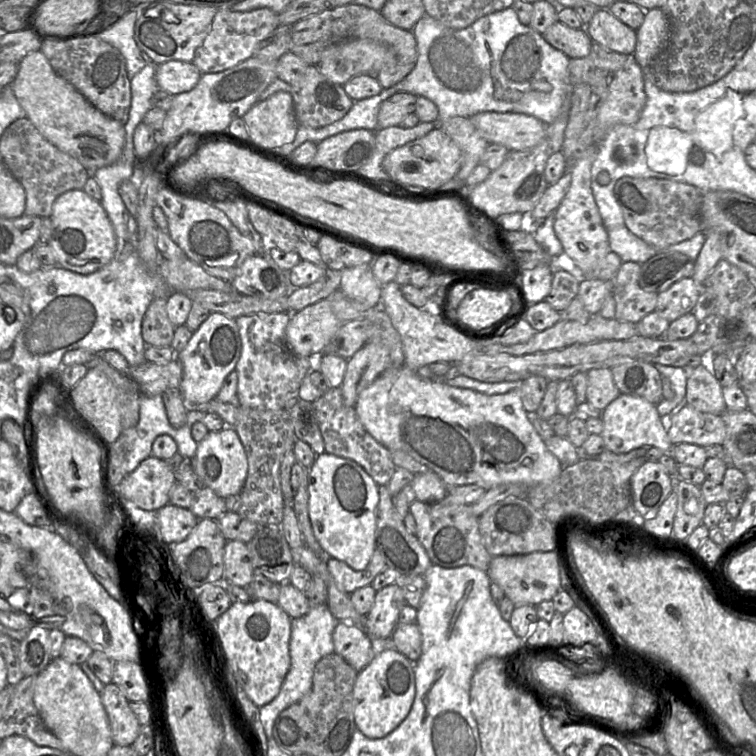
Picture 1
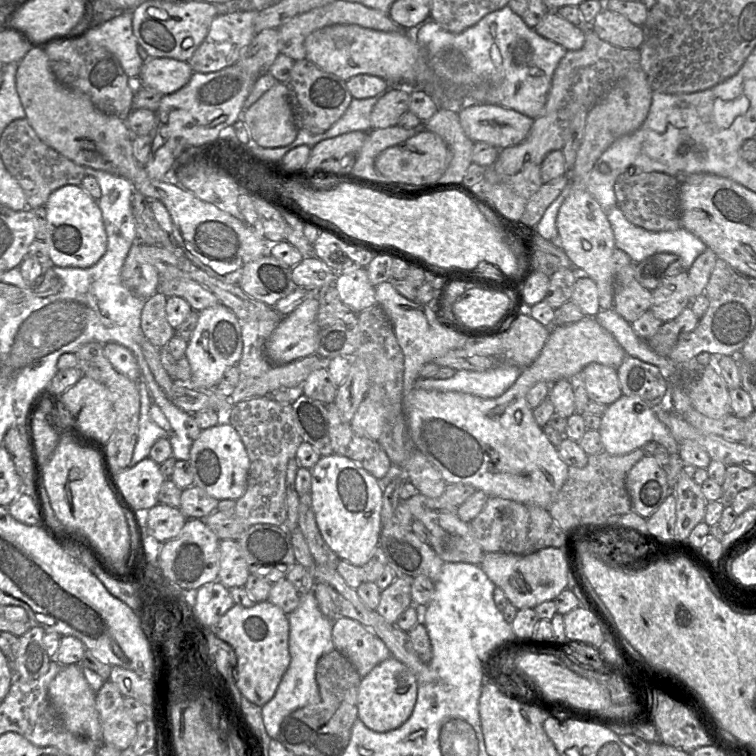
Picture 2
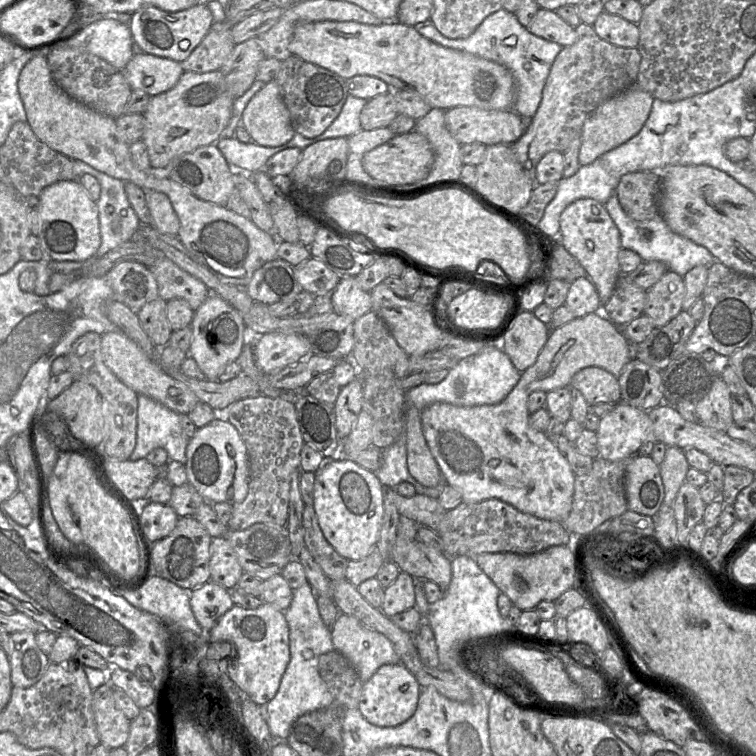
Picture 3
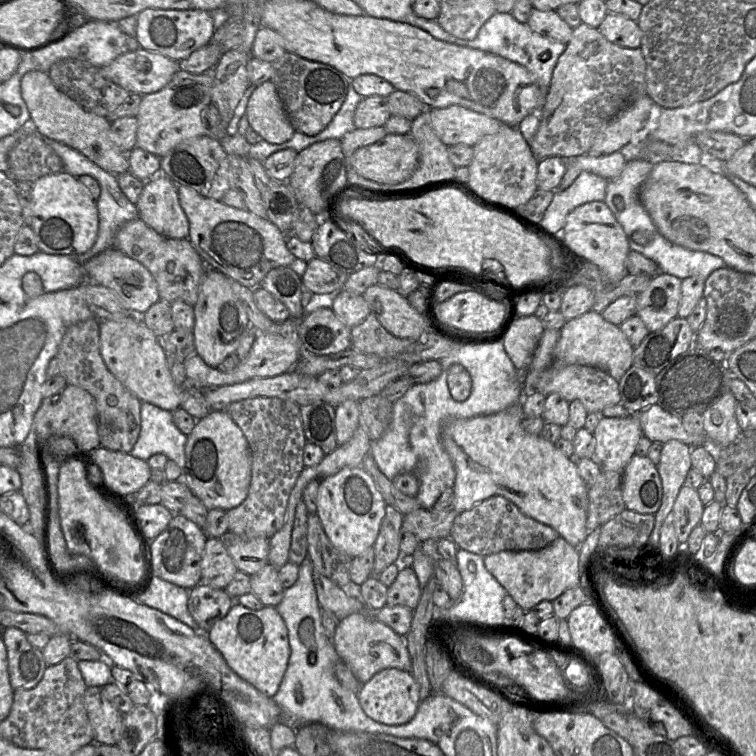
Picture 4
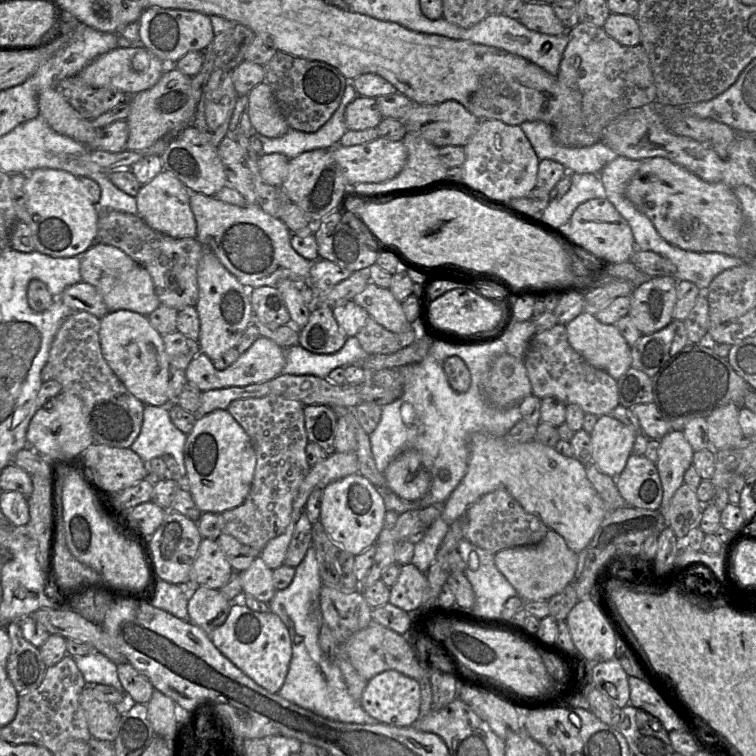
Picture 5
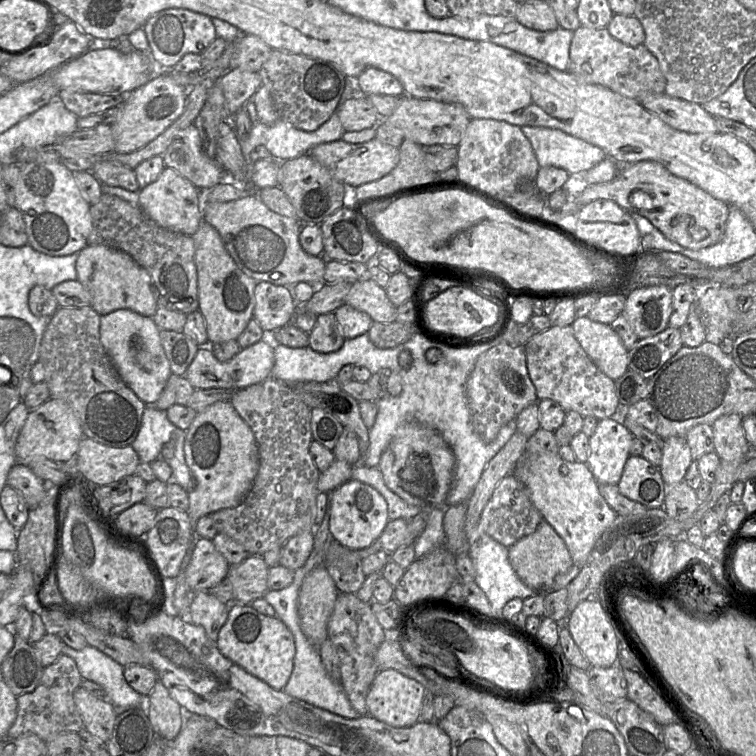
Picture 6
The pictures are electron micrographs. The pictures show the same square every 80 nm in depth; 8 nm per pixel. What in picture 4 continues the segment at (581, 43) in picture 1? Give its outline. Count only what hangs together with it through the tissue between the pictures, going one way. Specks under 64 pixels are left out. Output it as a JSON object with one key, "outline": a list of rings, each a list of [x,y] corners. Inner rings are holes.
{"outline":[[[533,8],[527,25],[532,31],[552,41],[567,44],[572,37],[573,29],[553,10]]]}

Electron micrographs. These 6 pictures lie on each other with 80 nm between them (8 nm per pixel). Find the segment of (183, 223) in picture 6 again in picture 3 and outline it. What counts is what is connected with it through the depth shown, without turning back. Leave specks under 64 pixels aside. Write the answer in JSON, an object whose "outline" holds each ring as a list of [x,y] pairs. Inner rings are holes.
{"outline":[[[145,191],[147,206],[151,215],[151,225],[163,234],[177,236],[180,222],[169,197],[157,191]]]}

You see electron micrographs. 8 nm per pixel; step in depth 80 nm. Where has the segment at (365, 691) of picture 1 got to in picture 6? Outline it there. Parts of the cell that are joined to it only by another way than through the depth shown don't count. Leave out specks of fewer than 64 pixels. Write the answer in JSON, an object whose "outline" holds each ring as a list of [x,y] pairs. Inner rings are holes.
{"outline":[[[395,669],[379,670],[366,696],[368,714],[393,727],[412,726],[420,720],[420,709],[426,688]]]}

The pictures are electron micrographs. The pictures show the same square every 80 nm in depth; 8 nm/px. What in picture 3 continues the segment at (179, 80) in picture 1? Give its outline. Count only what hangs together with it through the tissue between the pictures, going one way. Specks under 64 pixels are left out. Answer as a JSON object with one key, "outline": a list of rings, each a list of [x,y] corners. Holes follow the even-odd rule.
{"outline":[[[146,52],[134,54],[122,71],[132,90],[141,90],[150,96],[158,95],[172,89],[184,72],[181,63]]]}

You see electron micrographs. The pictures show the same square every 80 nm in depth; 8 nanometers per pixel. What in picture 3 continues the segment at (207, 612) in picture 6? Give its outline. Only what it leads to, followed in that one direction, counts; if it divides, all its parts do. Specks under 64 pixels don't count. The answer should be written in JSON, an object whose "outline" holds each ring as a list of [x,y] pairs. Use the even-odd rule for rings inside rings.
{"outline":[[[213,581],[196,587],[191,592],[192,612],[205,632],[209,632],[233,605],[231,591]]]}

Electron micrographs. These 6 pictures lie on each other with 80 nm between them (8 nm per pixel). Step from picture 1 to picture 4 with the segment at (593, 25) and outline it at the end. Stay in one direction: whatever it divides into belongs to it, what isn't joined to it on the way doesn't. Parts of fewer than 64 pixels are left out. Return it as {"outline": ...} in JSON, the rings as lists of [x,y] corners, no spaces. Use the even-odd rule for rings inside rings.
{"outline":[[[607,13],[597,29],[608,41],[620,47],[633,49],[641,45],[637,22],[621,14]]]}

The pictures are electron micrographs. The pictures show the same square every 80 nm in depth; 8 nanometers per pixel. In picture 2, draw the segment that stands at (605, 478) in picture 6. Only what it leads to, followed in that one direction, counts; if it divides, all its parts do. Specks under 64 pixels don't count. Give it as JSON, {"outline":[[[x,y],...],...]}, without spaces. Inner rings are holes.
{"outline":[[[622,395],[617,401],[609,405],[601,417],[598,432],[604,451],[610,455],[628,454],[640,449],[649,441],[655,441],[663,445],[669,454],[679,453],[680,443],[672,436],[669,429],[659,418],[658,409],[650,407],[637,396]]]}

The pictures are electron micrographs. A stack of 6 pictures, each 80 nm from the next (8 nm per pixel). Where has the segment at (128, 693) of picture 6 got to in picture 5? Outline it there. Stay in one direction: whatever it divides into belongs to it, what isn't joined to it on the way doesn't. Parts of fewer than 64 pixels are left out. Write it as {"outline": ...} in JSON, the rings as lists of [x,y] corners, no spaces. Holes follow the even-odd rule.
{"outline":[[[94,651],[86,656],[72,656],[86,685],[109,685],[124,692],[117,674],[117,665],[103,654]]]}

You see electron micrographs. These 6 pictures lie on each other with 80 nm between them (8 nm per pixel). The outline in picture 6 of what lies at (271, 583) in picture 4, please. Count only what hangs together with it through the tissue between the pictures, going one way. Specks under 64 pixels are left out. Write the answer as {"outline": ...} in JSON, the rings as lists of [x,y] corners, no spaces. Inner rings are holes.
{"outline":[[[249,555],[242,563],[230,565],[227,579],[233,586],[234,600],[251,603],[268,592],[268,566],[262,556]]]}

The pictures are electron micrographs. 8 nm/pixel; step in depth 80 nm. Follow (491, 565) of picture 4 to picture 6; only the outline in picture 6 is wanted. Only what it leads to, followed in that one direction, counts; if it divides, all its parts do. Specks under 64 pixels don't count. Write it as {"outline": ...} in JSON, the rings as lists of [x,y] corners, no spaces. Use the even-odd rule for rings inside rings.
{"outline":[[[542,521],[533,533],[521,538],[508,549],[509,562],[515,573],[525,585],[537,593],[552,590],[555,578],[566,573],[573,565],[564,540],[547,521]]]}

